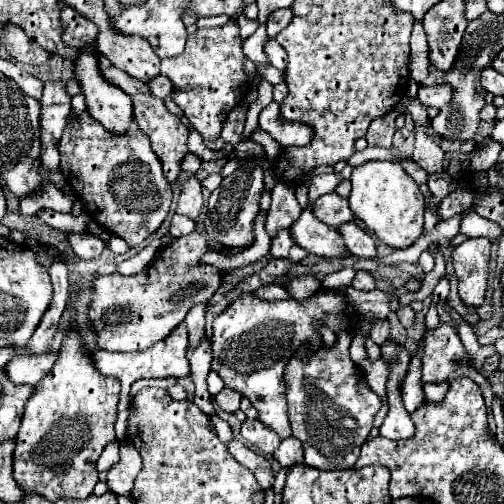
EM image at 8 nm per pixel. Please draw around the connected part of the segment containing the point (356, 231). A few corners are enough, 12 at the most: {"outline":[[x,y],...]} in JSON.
{"outline":[[355,222],[339,226],[345,248],[359,258],[377,254],[373,238]]}

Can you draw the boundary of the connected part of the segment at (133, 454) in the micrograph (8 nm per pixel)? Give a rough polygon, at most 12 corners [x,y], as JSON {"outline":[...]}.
{"outline":[[129,442],[107,472],[107,486],[129,496],[141,472],[141,458]]}

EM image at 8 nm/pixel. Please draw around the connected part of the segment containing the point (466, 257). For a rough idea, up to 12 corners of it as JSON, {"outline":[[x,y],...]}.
{"outline":[[471,238],[453,252],[459,296],[483,304],[491,247]]}

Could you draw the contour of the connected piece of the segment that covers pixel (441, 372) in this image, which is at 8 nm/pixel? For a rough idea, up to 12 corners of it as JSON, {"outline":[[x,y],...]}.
{"outline":[[451,324],[425,328],[421,382],[445,382],[471,358]]}

